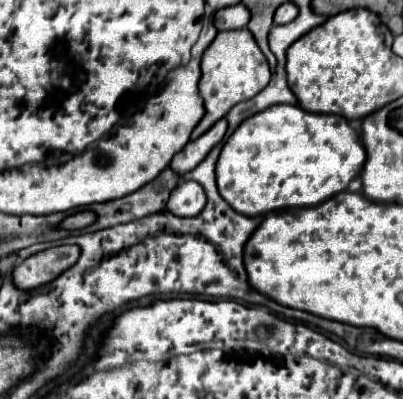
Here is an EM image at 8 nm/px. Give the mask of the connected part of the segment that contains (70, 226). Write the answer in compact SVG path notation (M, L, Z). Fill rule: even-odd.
M77 212L77 214L71 214L67 216L57 228L63 228L63 230L81 230L89 224L95 222L95 214L93 212Z

